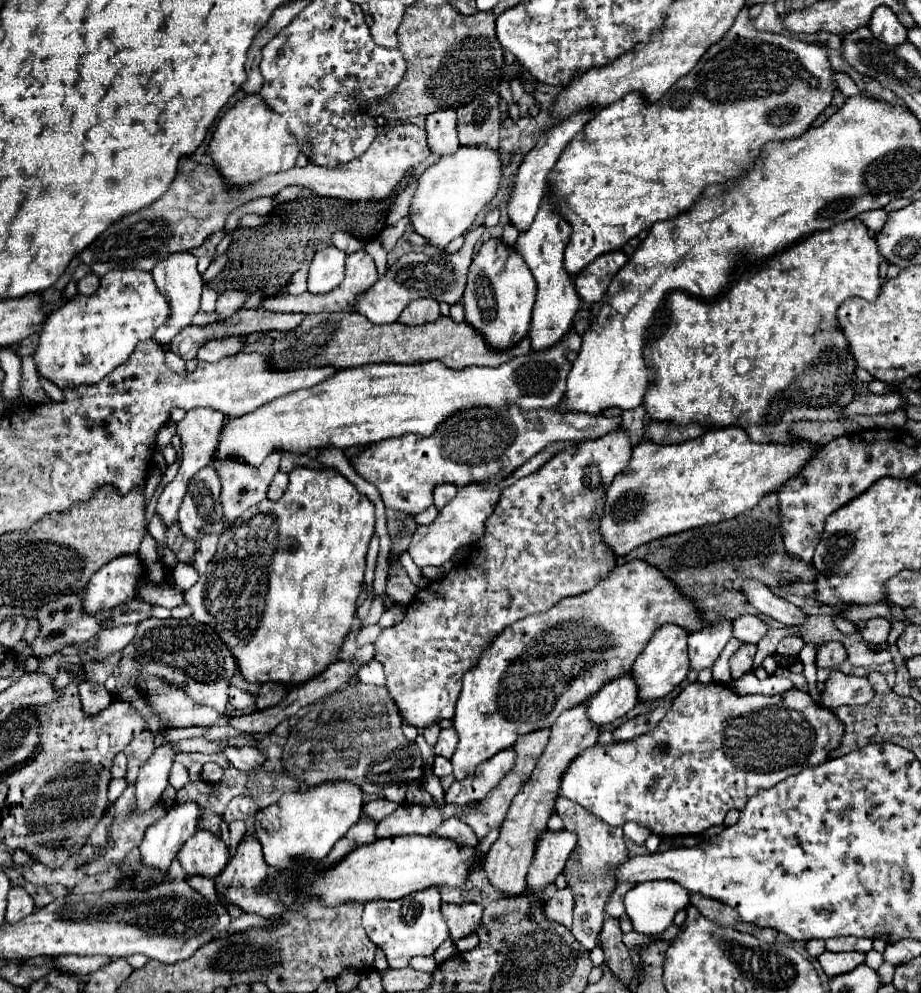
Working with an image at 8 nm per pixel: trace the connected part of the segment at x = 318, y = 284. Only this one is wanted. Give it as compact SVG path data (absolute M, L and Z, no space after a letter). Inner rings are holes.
M332 245L320 249L314 255L314 261L312 261L310 271L308 271L308 291L310 293L328 293L328 291L336 289L344 279L344 259L346 259L346 253L342 253L340 249L332 247Z

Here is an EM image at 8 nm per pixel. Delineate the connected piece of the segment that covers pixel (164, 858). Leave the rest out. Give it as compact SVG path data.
M184 801L168 809L166 817L146 829L144 841L140 843L142 863L168 871L172 859L186 843L186 839L198 829L202 807L194 801Z

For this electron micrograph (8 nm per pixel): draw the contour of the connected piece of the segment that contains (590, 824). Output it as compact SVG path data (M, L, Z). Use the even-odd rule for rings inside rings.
M558 799L556 801L556 811L562 817L564 827L570 829L570 831L574 831L578 835L578 847L580 847L578 861L580 863L568 863L568 867L564 869L564 875L568 879L568 885L576 893L572 933L574 933L574 937L580 941L580 945L586 951L592 951L596 947L596 935L600 933L602 923L606 921L604 905L606 905L610 893L616 887L616 881L610 875L606 875L604 867L606 865L614 867L614 865L618 865L618 863L622 863L622 861L628 859L622 827L610 827L610 825L606 825L604 821L600 821L598 817L594 817L586 809L582 809L578 803L568 801L568 799Z

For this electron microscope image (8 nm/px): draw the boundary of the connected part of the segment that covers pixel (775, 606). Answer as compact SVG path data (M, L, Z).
M746 579L742 583L742 595L756 611L776 619L782 625L800 625L806 621L806 615L796 605L774 595L772 589L758 579Z

